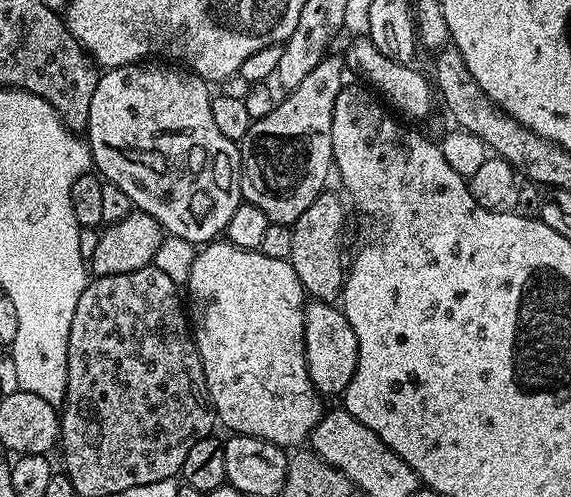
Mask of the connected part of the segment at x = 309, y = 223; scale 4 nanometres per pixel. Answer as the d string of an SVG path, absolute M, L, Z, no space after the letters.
M324 192L297 216L291 226L293 232L293 252L290 264L293 272L297 272L297 280L301 280L304 291L314 301L330 302L340 301L343 293L343 279L345 277L345 258L343 262L343 202L335 194Z

